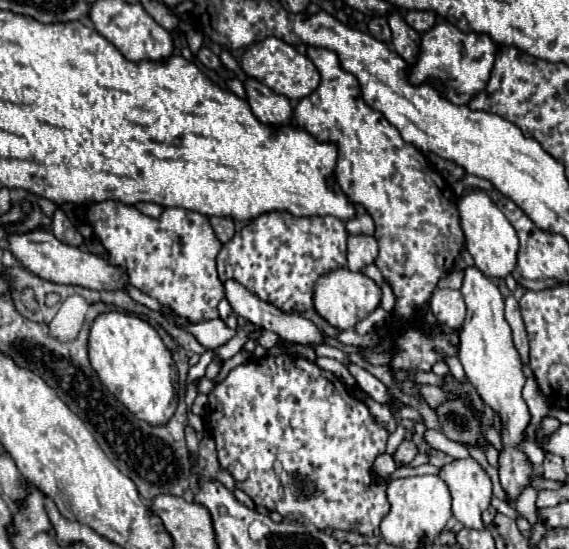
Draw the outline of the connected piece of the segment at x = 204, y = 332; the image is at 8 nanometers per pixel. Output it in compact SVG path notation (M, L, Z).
M162 306L162 314L172 316L174 324L184 328L186 332L190 332L204 348L218 348L220 344L224 344L224 342L228 342L230 338L236 336L236 330L228 328L220 318L204 320L204 322L190 322L188 318L174 314L174 310L168 308L168 306Z

